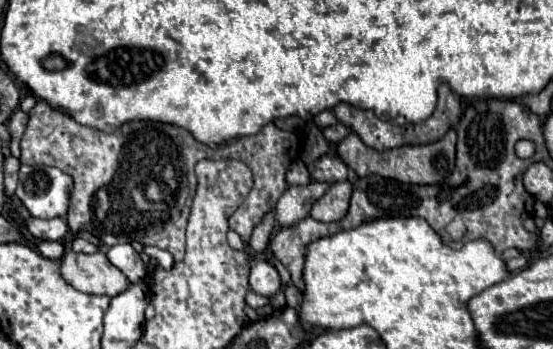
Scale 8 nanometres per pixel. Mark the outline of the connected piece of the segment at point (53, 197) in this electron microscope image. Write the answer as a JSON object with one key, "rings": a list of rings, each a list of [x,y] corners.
{"rings":[[[22,165],[16,195],[32,217],[66,217],[72,191],[72,177],[56,167]]]}

